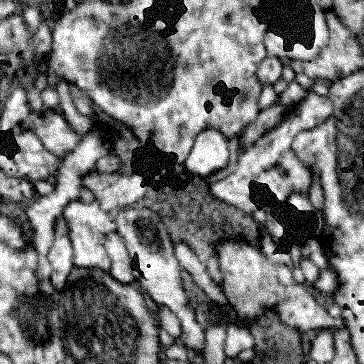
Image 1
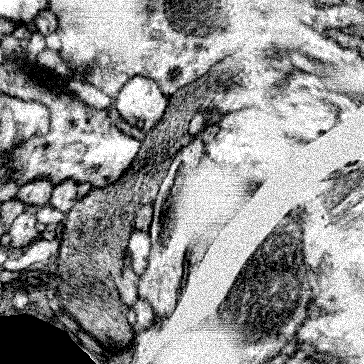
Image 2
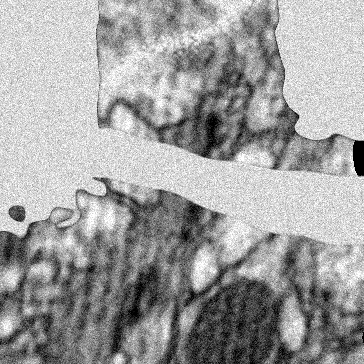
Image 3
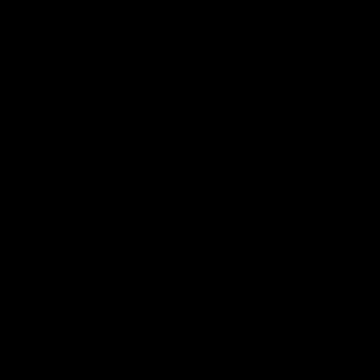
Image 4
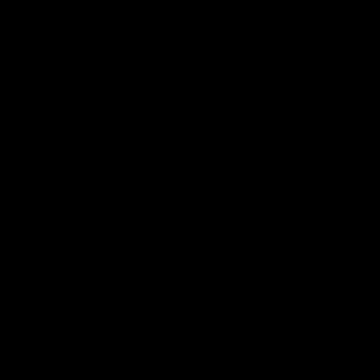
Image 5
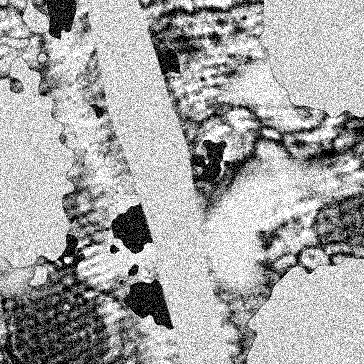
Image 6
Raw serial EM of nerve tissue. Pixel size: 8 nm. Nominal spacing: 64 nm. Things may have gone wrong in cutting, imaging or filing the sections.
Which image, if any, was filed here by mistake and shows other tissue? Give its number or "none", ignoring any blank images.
none

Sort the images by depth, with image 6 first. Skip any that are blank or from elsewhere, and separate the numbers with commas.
6, 3, 2, 1

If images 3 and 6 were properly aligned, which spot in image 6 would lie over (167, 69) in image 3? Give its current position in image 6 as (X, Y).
(196, 72)

